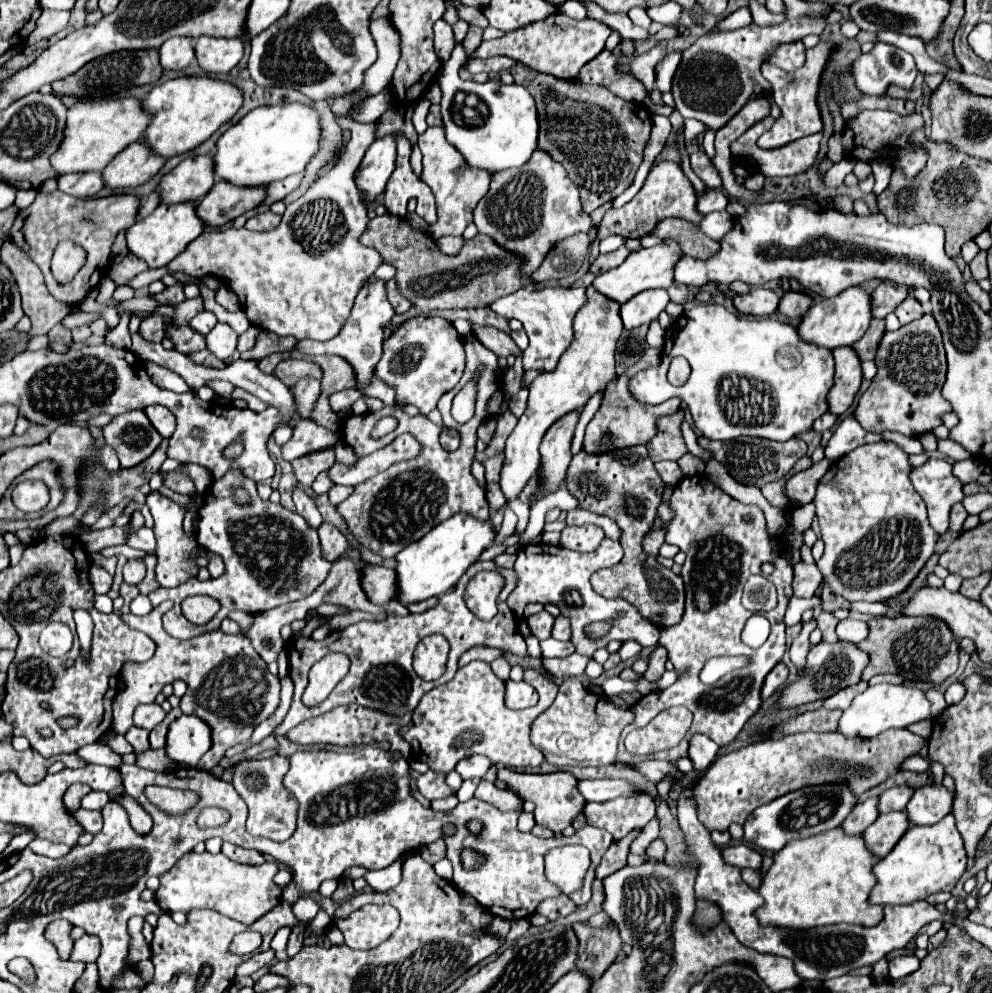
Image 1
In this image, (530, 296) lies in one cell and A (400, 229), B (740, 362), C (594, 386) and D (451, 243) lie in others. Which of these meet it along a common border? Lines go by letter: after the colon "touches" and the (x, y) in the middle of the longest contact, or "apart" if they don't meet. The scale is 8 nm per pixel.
A: touches (510, 293)
B: apart
C: touches (573, 334)
D: apart

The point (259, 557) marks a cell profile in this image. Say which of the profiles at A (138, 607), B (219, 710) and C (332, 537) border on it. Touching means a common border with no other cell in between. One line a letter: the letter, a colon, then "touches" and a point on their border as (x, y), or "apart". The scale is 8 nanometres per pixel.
A: touches (150, 601)
B: touches (172, 634)
C: touches (319, 549)

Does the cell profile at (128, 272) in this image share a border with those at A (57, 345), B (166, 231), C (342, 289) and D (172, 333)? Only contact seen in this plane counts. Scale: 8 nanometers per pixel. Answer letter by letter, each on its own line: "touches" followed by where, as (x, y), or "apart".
A: apart
B: touches (140, 257)
C: touches (137, 275)
D: apart

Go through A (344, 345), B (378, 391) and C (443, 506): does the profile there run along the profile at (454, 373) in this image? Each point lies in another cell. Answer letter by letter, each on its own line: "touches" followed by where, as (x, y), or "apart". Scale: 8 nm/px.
A: touches (381, 357)
B: touches (388, 385)
C: touches (461, 373)

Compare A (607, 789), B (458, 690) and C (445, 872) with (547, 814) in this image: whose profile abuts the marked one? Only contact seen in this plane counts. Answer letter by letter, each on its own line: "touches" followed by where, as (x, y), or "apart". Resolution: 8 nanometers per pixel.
A: touches (580, 792)
B: touches (515, 768)
C: apart

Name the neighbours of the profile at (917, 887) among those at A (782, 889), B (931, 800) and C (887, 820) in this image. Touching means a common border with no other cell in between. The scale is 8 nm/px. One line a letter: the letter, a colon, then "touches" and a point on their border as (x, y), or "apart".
A: touches (873, 887)
B: touches (930, 824)
C: touches (896, 843)

